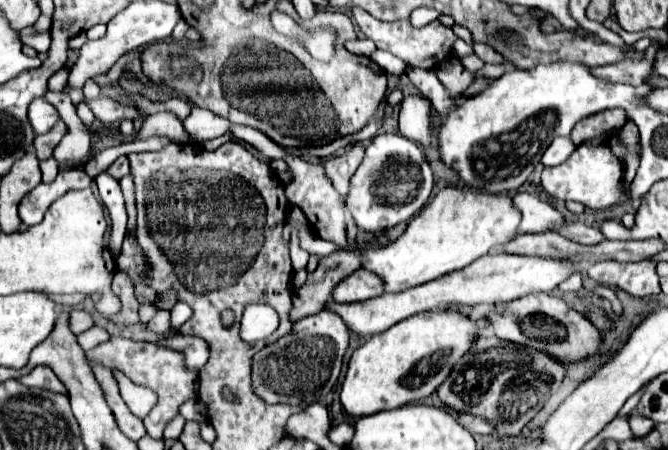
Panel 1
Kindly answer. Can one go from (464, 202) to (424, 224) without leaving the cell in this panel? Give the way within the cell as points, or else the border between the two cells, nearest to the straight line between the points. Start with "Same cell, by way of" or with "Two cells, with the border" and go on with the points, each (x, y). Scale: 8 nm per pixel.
Same cell, by way of (444, 216)

